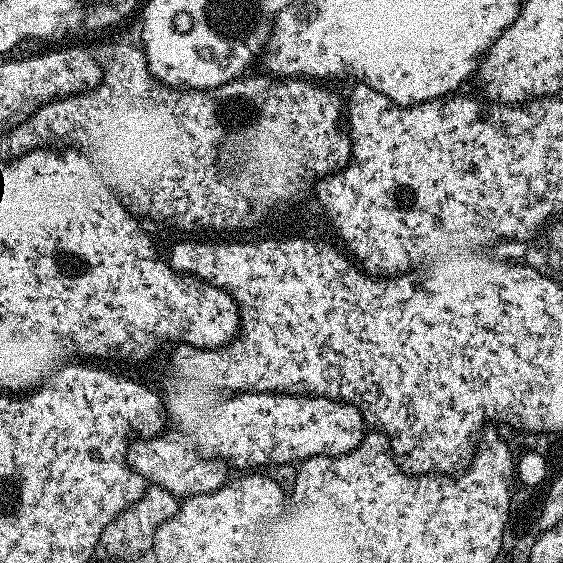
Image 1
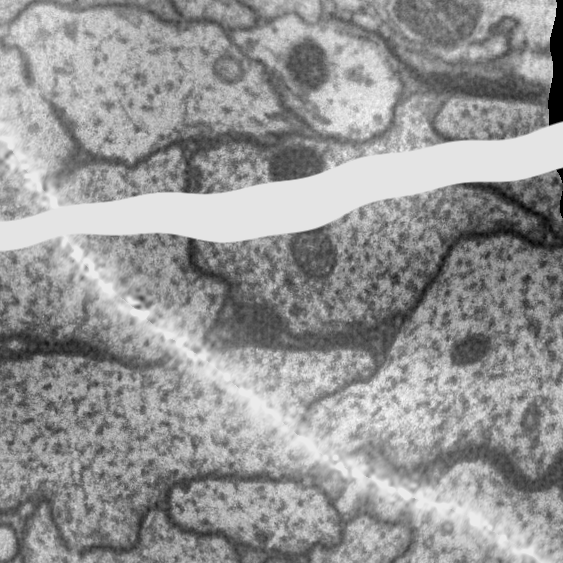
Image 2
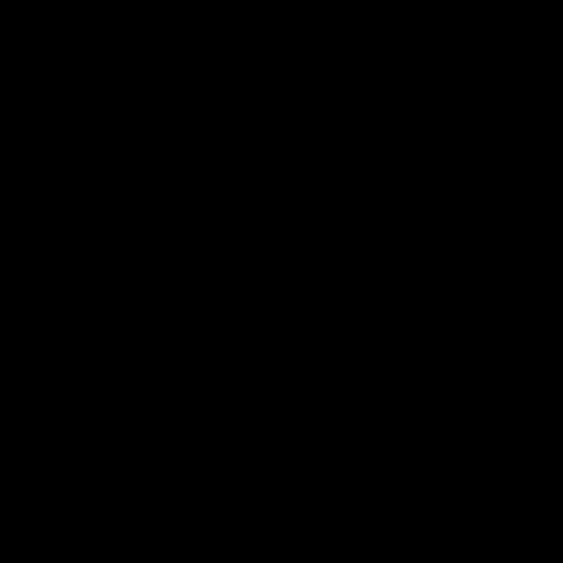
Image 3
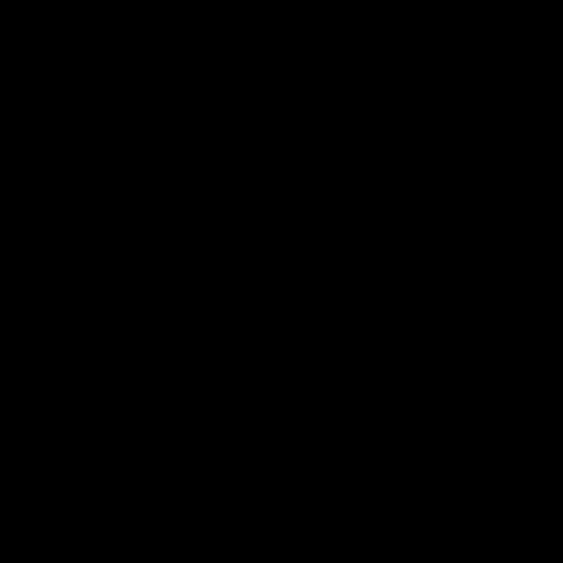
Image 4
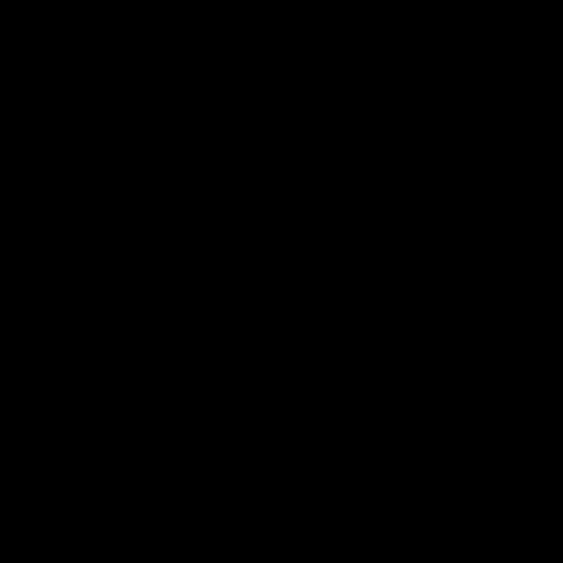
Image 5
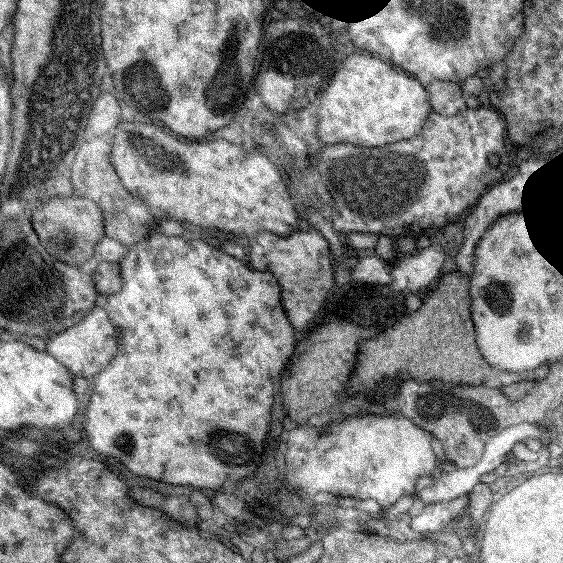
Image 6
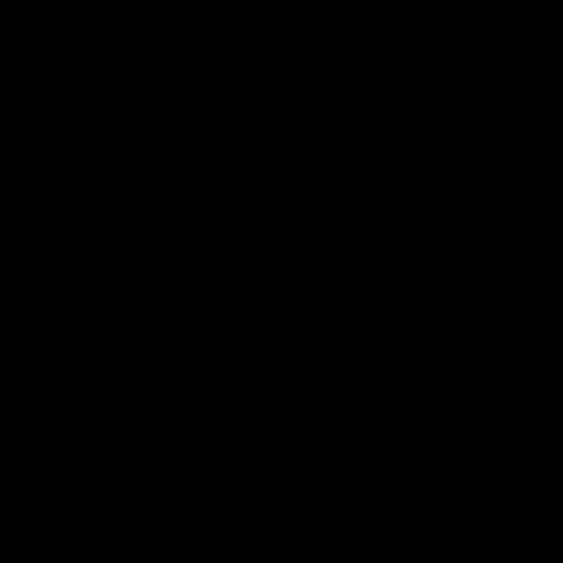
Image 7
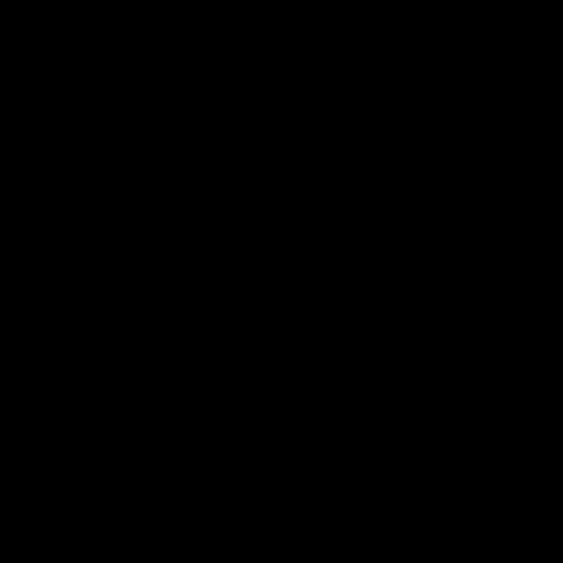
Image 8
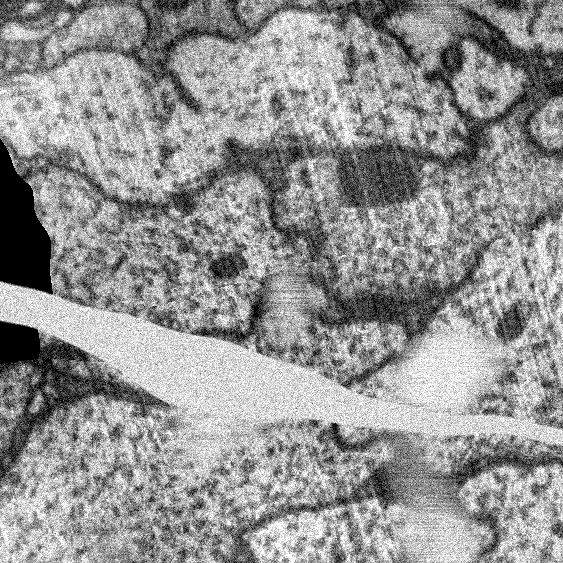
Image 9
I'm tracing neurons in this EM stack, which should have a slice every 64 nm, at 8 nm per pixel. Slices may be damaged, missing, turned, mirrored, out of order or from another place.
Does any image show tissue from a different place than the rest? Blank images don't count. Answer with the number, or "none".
6

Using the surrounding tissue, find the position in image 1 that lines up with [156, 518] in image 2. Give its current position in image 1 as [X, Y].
[378, 444]

